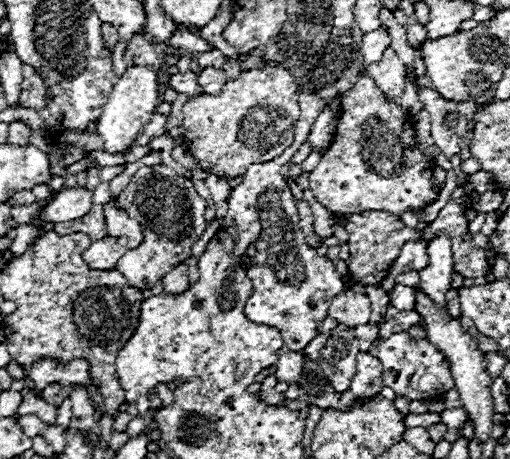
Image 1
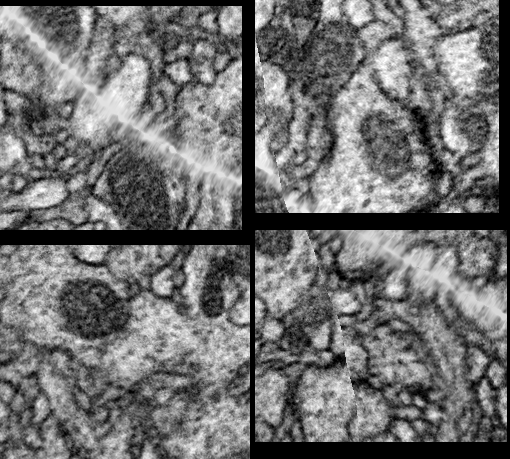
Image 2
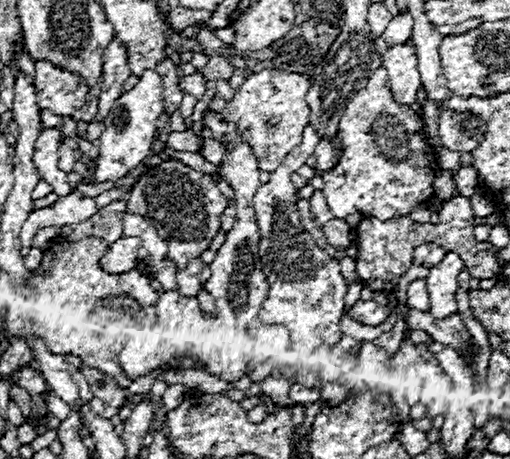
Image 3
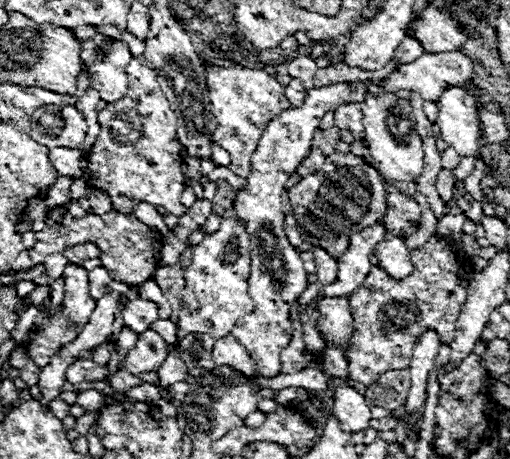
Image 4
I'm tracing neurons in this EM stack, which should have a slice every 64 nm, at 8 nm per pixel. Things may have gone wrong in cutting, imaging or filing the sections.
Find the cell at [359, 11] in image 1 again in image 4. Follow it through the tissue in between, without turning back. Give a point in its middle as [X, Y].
[138, 21]

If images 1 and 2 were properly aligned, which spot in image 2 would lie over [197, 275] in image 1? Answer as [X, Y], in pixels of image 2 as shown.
[181, 281]

